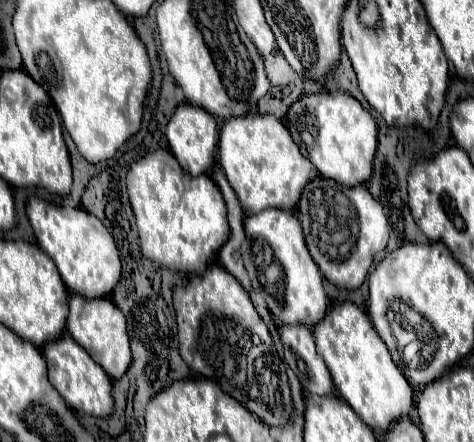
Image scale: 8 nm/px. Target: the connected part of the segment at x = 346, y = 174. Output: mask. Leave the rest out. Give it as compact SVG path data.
M337 90L337 92L319 92L319 94L309 94L299 98L299 102L291 104L287 112L287 128L301 148L301 154L325 176L335 182L343 182L343 186L357 186L367 182L371 176L371 166L375 158L375 148L377 148L377 126L373 116L361 106L359 100L355 100L349 92Z

